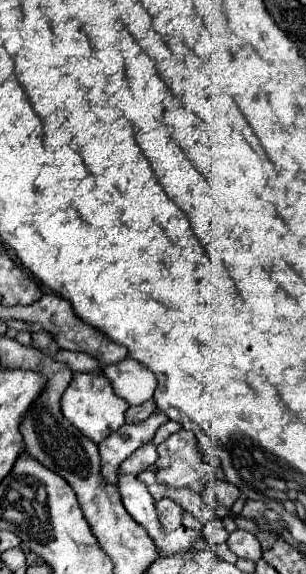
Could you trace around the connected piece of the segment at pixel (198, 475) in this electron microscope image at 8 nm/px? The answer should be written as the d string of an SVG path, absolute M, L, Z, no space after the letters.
M179 430L179 432L171 434L163 444L157 446L157 454L159 454L159 458L155 462L157 464L157 480L161 484L173 486L173 488L175 486L189 486L191 490L201 494L209 482L223 478L223 470L219 464L215 464L215 462L207 464L203 460L203 454L195 442L195 436L189 430Z

